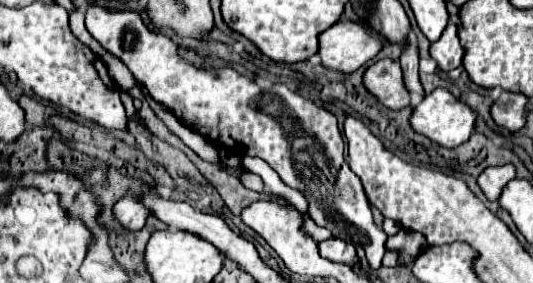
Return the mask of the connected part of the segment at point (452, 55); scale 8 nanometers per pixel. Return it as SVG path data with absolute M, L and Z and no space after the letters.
M450 22L442 36L430 44L430 56L436 60L438 70L442 72L450 72L462 64L462 46L458 42L454 22Z

